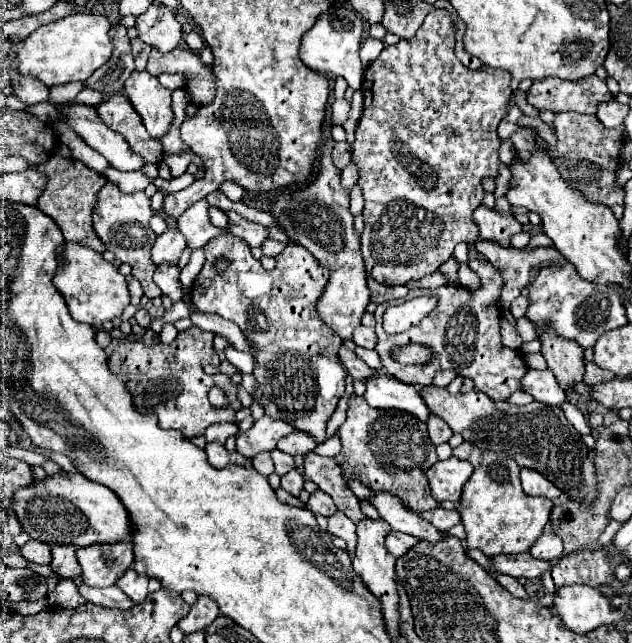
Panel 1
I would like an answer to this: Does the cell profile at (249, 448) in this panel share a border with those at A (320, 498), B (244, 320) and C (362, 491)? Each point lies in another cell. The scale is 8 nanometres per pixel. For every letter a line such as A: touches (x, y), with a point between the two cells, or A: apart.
A: apart
B: touches (282, 419)
C: apart

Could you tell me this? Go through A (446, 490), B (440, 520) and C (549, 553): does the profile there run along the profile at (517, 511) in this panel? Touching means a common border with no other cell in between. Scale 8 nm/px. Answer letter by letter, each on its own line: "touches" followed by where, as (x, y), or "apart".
A: touches (464, 484)
B: touches (460, 515)
C: touches (539, 537)

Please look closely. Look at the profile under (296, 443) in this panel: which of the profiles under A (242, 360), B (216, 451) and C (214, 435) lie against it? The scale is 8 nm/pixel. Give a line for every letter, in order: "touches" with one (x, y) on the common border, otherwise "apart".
A: apart
B: apart
C: apart

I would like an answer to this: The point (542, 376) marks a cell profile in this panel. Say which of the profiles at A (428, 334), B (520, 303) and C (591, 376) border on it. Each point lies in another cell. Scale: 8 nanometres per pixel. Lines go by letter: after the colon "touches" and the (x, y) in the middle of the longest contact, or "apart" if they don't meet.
A: touches (521, 379)
B: apart
C: apart

